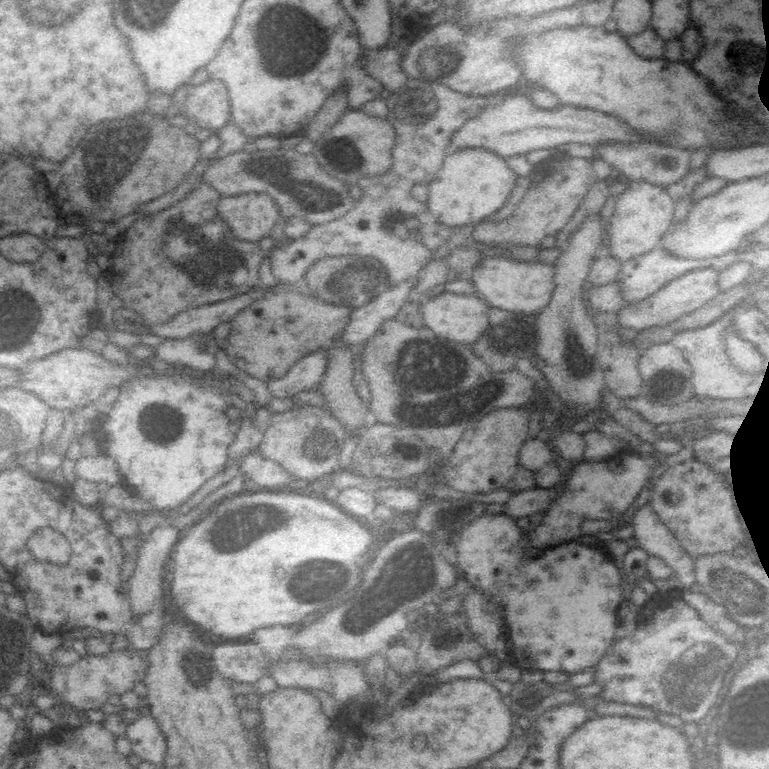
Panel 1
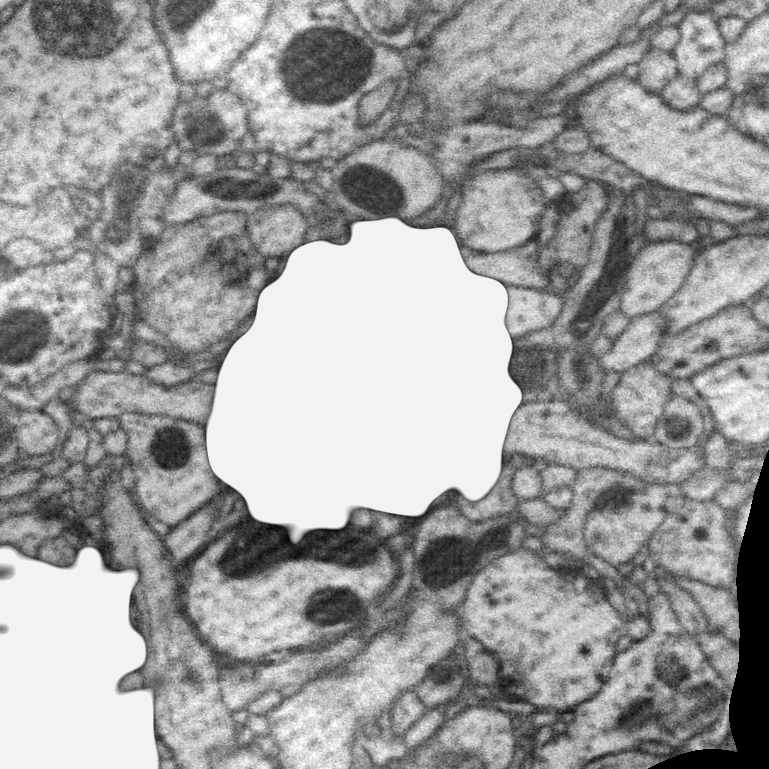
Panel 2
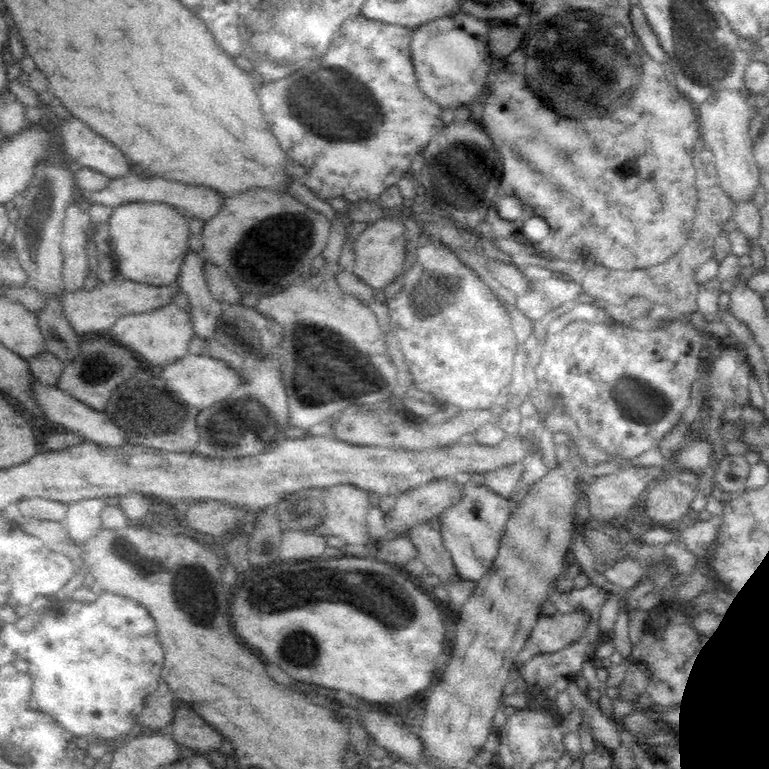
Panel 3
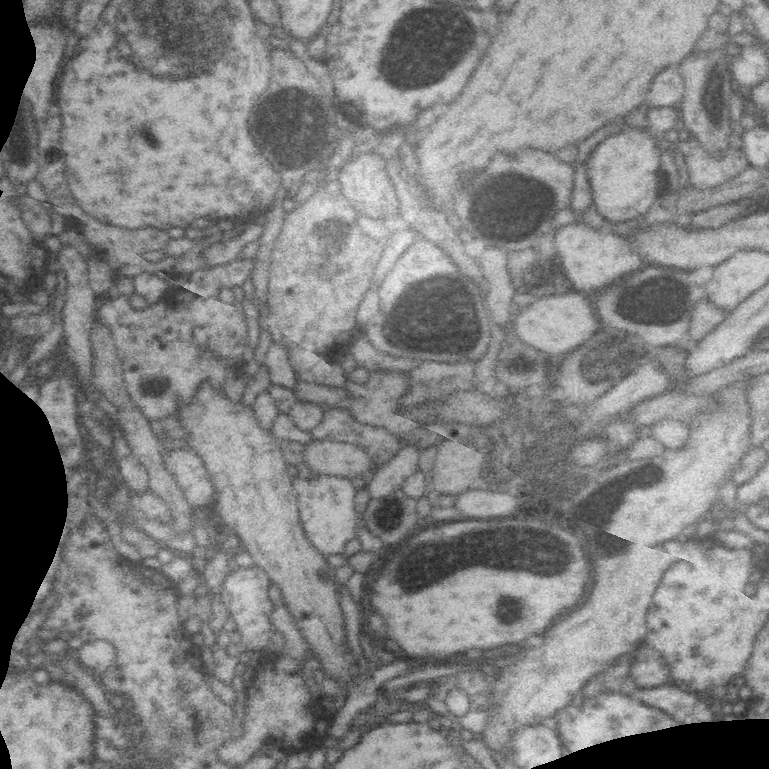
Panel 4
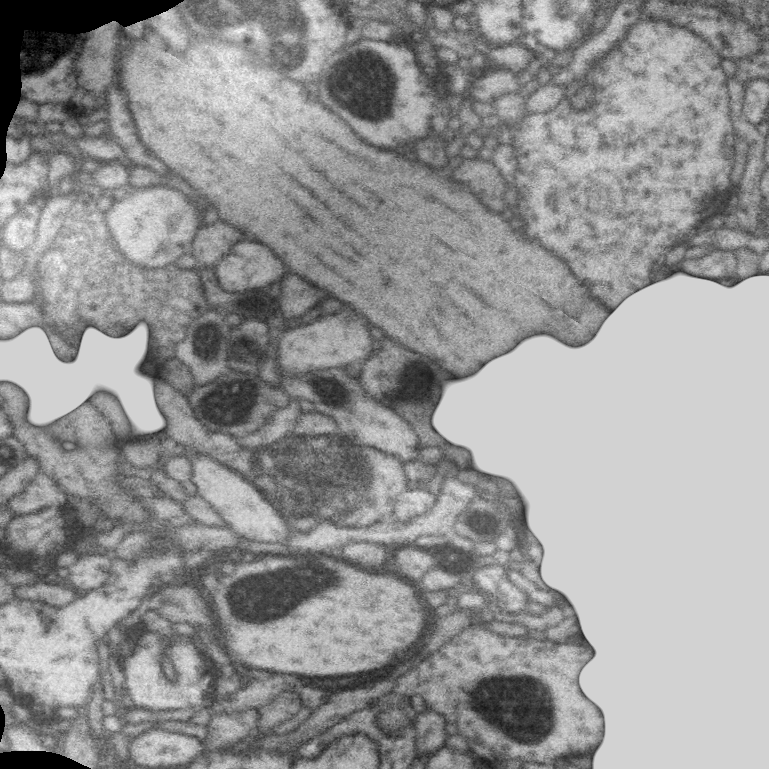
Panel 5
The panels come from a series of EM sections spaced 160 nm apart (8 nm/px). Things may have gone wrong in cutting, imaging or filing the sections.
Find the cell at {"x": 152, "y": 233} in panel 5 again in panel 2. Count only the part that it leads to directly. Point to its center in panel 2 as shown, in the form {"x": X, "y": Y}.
{"x": 501, "y": 210}

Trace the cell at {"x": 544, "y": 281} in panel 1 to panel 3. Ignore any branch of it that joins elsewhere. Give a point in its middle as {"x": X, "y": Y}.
{"x": 160, "y": 337}

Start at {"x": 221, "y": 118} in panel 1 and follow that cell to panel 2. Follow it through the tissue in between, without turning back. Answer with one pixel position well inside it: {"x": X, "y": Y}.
{"x": 215, "y": 125}

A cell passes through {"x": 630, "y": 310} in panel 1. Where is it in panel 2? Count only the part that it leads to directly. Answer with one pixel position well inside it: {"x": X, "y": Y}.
{"x": 733, "y": 332}

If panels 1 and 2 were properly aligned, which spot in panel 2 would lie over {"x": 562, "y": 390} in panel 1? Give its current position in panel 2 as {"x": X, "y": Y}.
{"x": 571, "y": 428}

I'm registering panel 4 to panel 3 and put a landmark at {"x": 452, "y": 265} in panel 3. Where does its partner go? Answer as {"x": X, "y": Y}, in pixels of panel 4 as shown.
{"x": 308, "y": 219}

